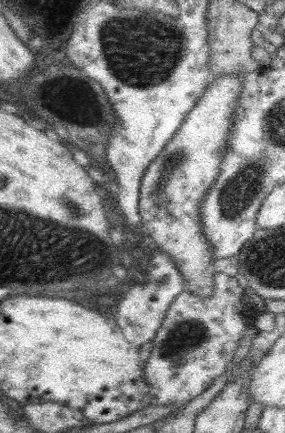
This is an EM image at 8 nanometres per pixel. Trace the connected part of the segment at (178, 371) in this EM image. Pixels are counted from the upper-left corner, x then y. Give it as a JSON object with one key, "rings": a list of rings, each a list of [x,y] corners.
{"rings":[[[213,273],[213,294],[209,294],[209,298],[201,298],[187,290],[175,297],[155,333],[151,356],[143,368],[143,378],[149,383],[151,404],[182,408],[227,371],[245,331],[254,324],[258,314],[255,308],[247,306],[244,298],[237,279],[223,273]]]}

